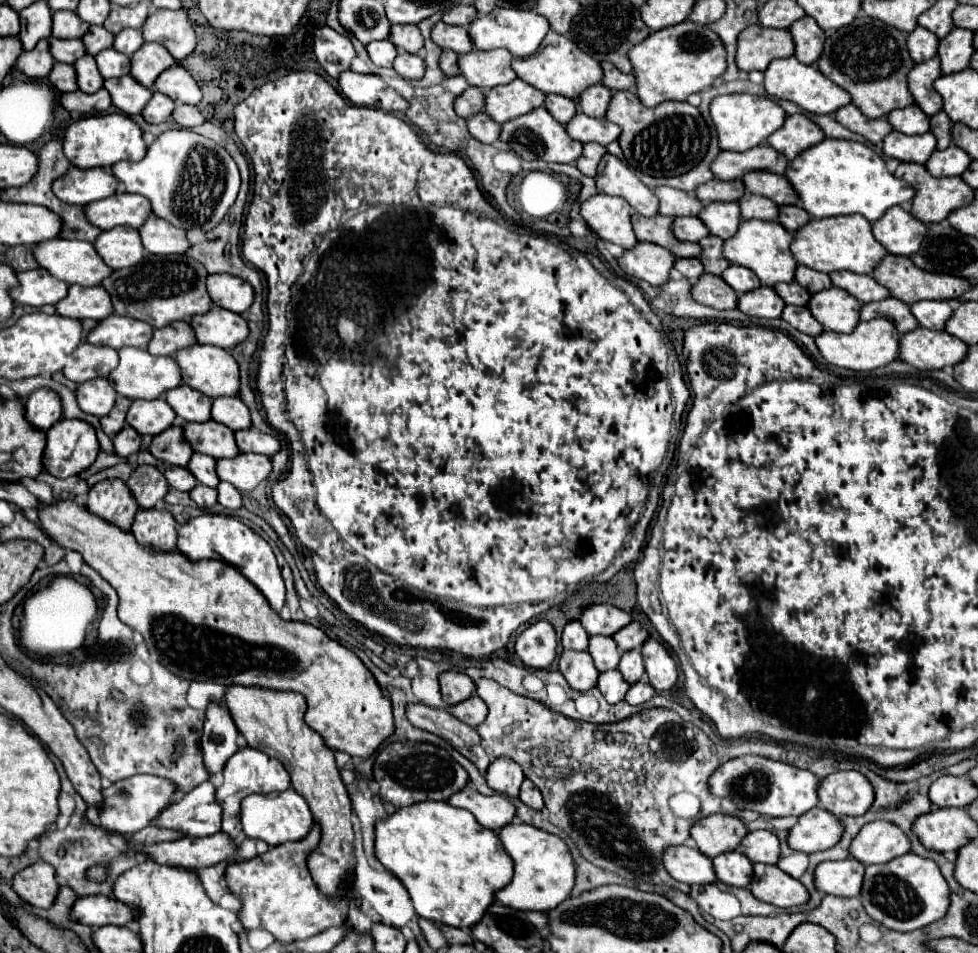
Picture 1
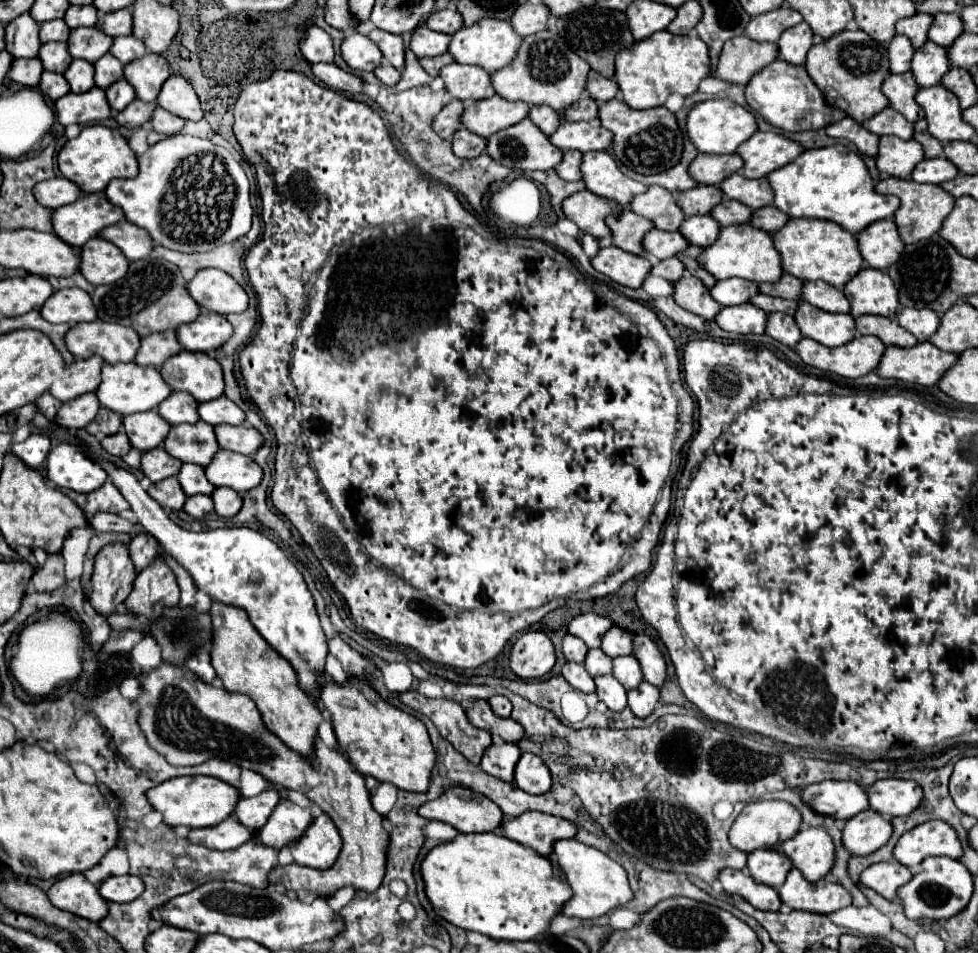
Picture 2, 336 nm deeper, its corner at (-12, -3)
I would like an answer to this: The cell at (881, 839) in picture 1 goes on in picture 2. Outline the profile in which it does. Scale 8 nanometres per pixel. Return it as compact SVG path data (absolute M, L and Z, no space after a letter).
M927 821L913 827L913 831L901 835L893 849L893 857L909 869L917 867L921 859L929 855L951 859L961 857L961 843L957 833L945 821Z

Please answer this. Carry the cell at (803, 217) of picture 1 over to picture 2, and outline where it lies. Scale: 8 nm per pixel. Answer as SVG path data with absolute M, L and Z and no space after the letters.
M767 205L767 207L755 209L753 211L753 217L751 217L751 223L755 227L763 227L769 233L775 233L787 221L789 221L789 215L783 215L783 211L779 211L775 205Z

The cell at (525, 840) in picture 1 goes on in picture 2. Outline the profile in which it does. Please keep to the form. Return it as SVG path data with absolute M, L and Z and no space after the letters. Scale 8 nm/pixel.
M559 839L553 843L553 855L557 857L557 863L573 891L573 897L565 901L561 907L561 915L577 919L597 919L607 911L633 899L633 891L629 887L625 869L613 859L609 859L603 851L589 847L577 839Z

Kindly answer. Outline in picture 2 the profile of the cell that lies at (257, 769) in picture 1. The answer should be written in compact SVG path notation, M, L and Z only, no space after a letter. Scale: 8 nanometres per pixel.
M281 799L273 809L265 827L255 831L253 841L275 849L283 849L293 839L301 837L301 831L305 831L305 827L309 827L311 821L313 821L313 815L309 807L299 807L289 799Z

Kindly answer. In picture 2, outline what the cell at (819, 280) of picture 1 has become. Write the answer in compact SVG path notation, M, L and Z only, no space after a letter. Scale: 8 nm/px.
M783 273L783 277L777 283L761 285L761 293L765 293L765 295L795 299L795 301L801 301L801 291L803 291L803 281L789 273Z

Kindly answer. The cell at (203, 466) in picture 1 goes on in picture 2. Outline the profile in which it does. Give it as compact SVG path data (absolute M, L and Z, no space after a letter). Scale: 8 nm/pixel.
M185 463L179 471L179 483L185 489L187 495L197 495L197 493L205 493L211 495L213 493L213 485L209 483L209 479L205 477L205 467L195 465L195 463Z

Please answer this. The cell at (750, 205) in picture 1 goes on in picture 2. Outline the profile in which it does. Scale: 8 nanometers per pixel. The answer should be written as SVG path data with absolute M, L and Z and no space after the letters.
M723 199L713 211L711 211L713 219L717 219L723 227L725 225L739 225L739 223L747 223L753 215L753 209L749 209L747 205L741 205L739 201L731 201L731 199Z

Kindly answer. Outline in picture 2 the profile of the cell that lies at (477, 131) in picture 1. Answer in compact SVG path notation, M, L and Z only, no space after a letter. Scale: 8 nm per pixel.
M465 127L457 129L453 135L453 153L465 159L479 157L487 147L487 139L481 139L479 135L473 135Z

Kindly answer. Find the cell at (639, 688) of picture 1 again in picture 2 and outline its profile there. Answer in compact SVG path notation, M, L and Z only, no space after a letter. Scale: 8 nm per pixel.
M643 681L637 689L627 693L629 697L629 707L637 717L647 717L653 713L657 701L659 701L659 689L653 687L651 683Z

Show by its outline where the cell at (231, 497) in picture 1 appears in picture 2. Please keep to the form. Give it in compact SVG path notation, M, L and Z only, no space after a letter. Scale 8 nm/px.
M217 487L211 497L213 497L213 503L215 503L215 511L221 517L233 517L243 507L241 495L237 491L231 491L229 487Z

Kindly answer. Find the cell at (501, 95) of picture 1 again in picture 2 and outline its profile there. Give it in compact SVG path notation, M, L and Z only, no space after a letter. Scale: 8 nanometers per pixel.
M493 95L469 105L461 115L461 123L469 131L487 139L493 133L525 119L529 115L529 109L531 107L523 101L507 101L501 95Z

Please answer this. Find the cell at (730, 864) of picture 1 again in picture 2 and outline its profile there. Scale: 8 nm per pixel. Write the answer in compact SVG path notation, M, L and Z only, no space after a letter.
M761 849L761 851L753 851L747 857L747 871L749 875L761 883L761 885L769 885L775 891L785 883L785 877L791 869L791 861L787 859L787 855L783 855L777 849Z

